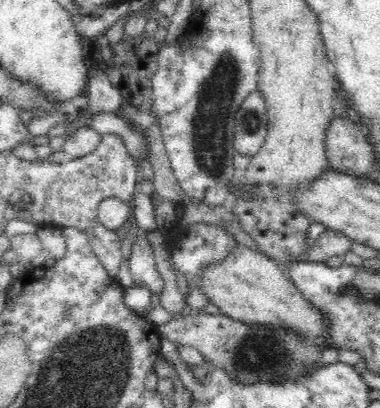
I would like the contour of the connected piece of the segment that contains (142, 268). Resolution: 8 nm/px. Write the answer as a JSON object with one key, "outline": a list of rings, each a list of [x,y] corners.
{"outline":[[[145,236],[133,245],[129,270],[135,283],[144,283],[153,293],[159,294],[163,290],[163,278],[157,270],[153,249]]]}

